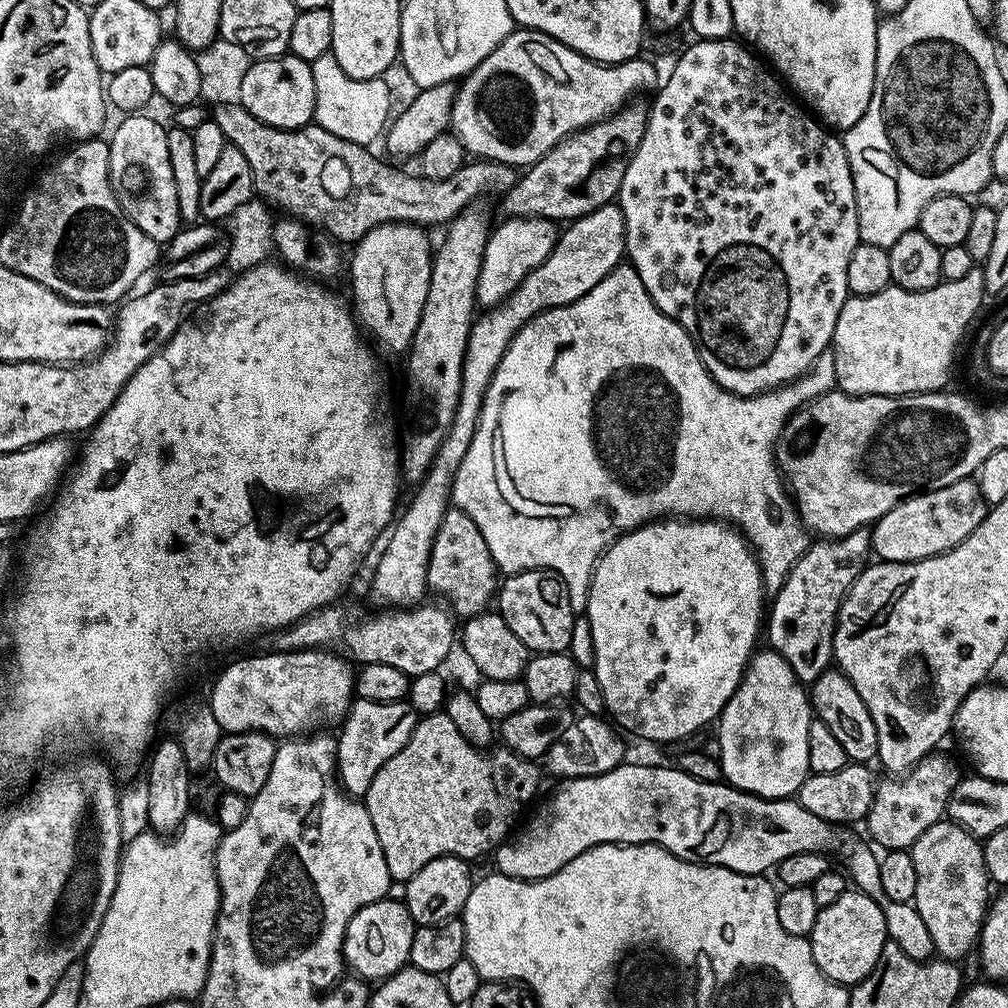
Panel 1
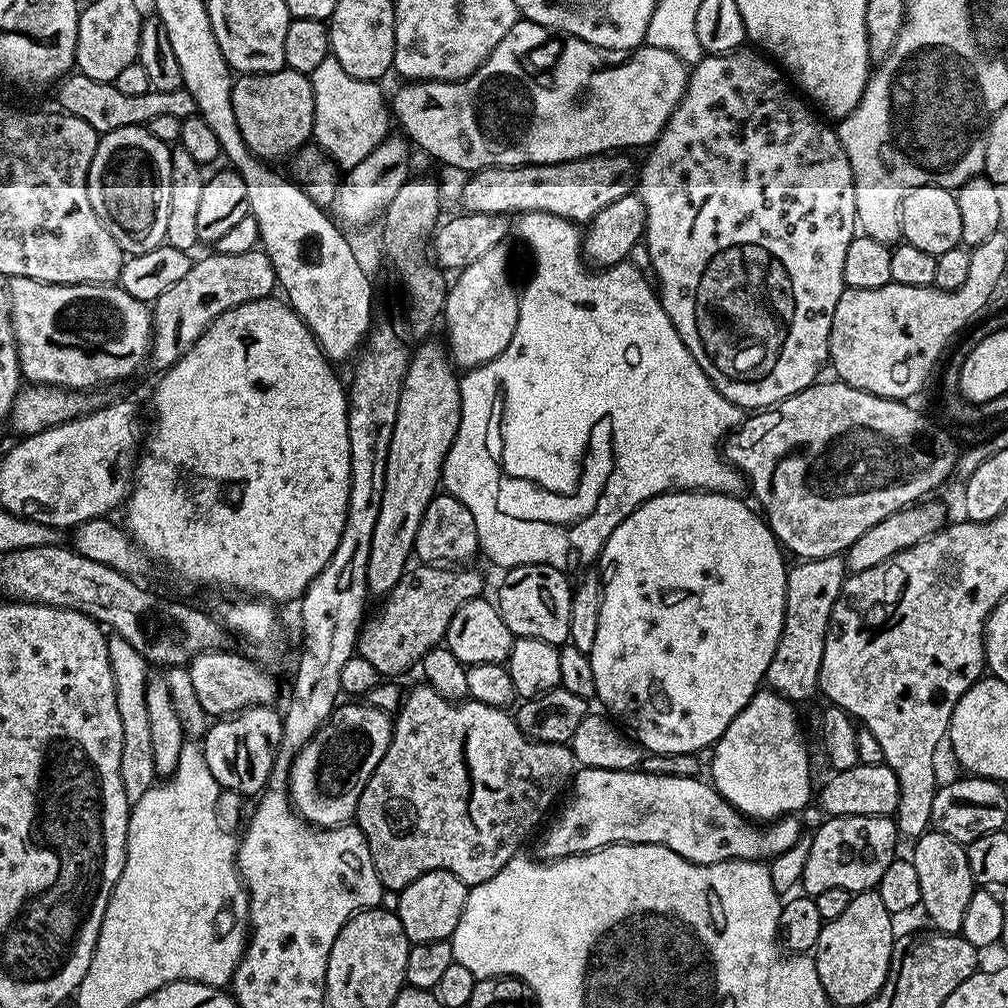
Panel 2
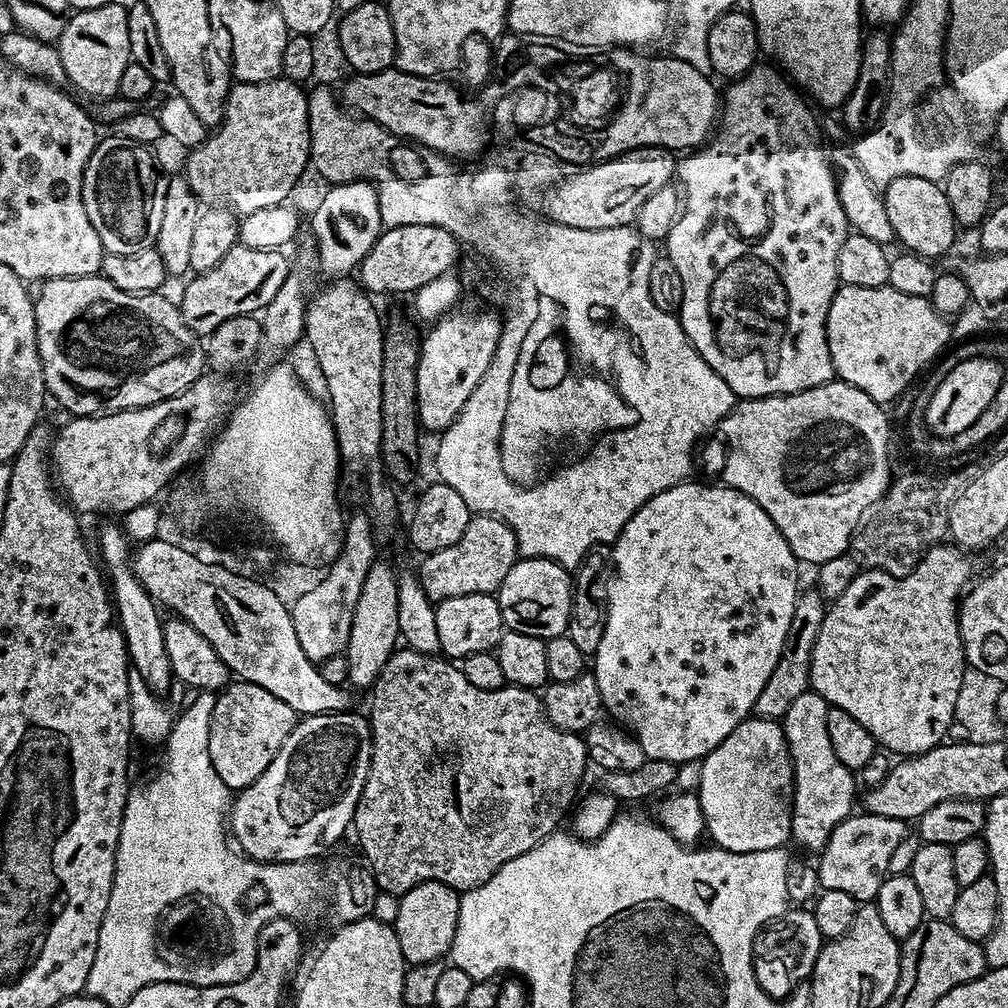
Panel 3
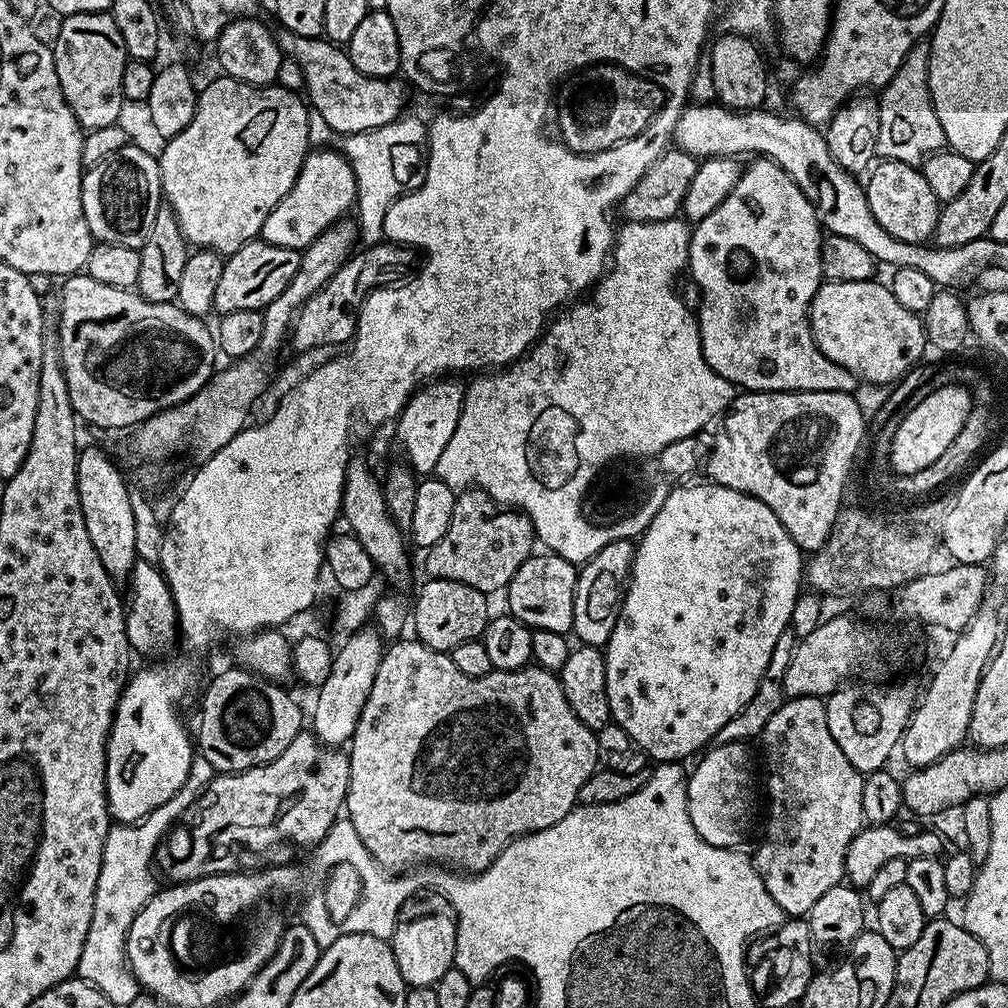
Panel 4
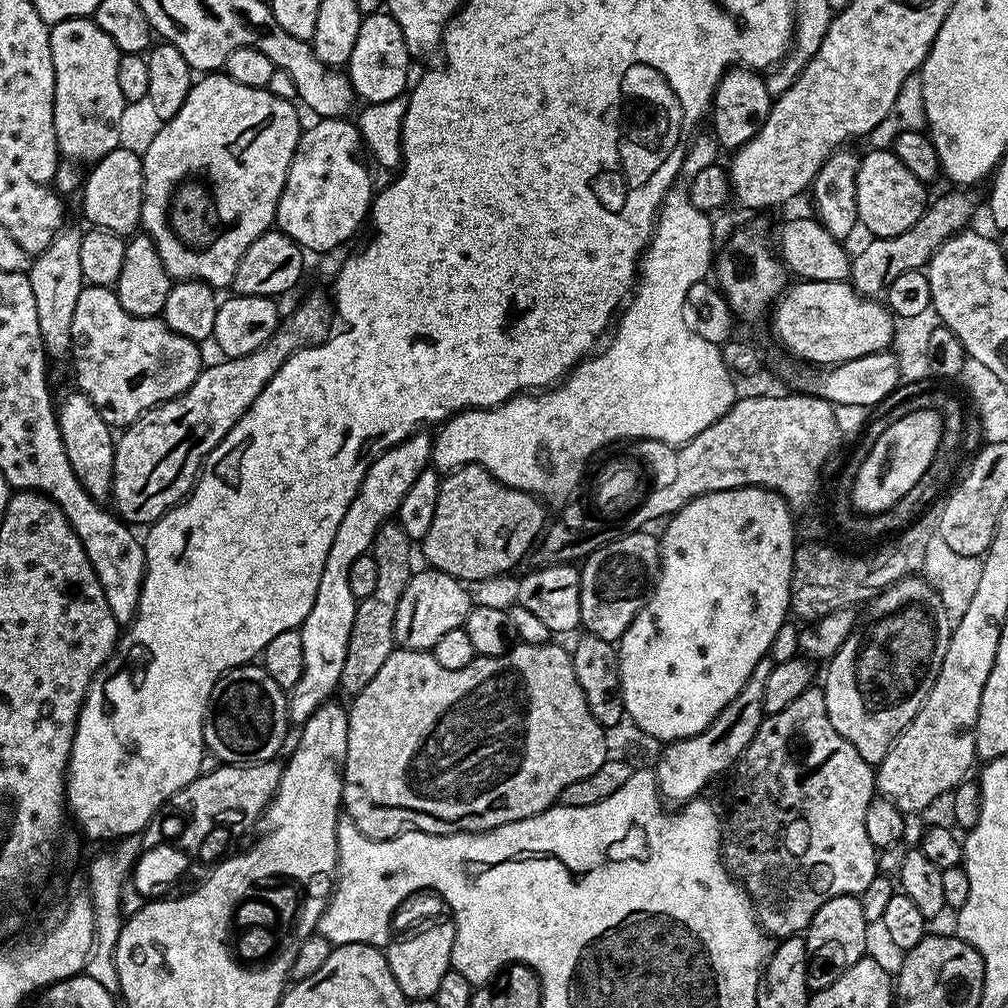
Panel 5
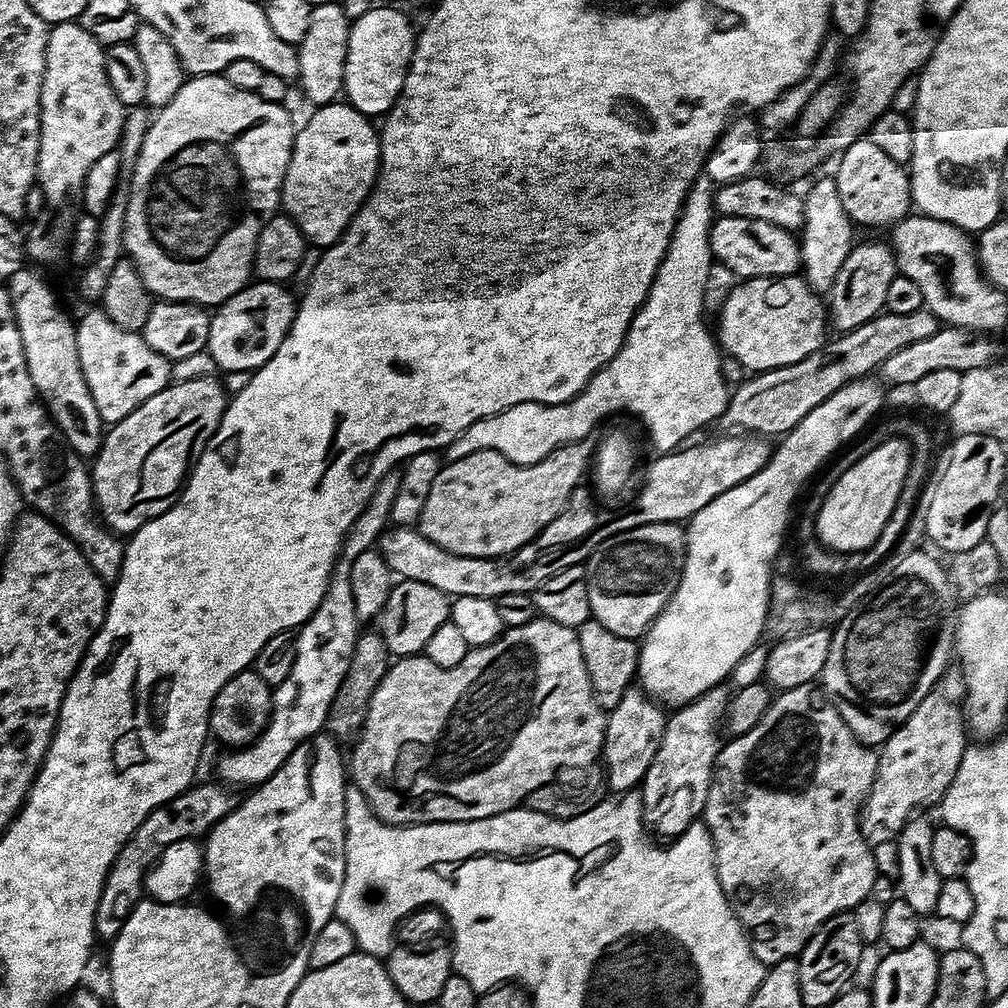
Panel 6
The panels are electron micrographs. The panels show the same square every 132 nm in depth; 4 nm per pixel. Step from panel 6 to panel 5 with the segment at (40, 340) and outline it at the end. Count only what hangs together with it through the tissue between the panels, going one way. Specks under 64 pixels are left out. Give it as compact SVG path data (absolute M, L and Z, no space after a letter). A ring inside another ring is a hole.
M71 391L66 393L61 400L59 397L56 414L66 458L70 458L70 466L74 466L74 474L78 474L78 482L82 482L82 486L93 498L104 502L112 495L114 454L116 453L114 428L113 425L106 423L102 414L98 414L94 402L90 402L90 398L86 398L84 392Z

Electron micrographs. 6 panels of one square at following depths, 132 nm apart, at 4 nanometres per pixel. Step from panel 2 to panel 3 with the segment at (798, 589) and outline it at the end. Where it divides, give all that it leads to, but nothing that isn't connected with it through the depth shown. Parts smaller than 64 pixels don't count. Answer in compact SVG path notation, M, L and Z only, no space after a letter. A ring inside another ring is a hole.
M816 590L801 591L796 597L794 618L790 618L790 630L786 630L786 642L782 646L782 654L778 658L778 666L774 666L774 674L766 678L766 686L762 686L762 694L758 694L755 715L762 720L780 720L790 710L796 699L809 691L810 662L814 642L818 638L818 630L822 630L826 600Z

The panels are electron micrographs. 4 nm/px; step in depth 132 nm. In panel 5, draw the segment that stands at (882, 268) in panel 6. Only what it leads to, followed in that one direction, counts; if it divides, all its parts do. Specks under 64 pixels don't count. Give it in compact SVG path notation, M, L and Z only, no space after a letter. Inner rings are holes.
M952 190L945 196L940 196L931 201L925 207L922 218L910 226L910 230L902 230L902 234L893 236L878 236L869 239L869 244L852 256L852 274L850 283L861 296L876 298L881 295L894 278L907 272L921 271L927 265L928 260L942 246L942 242L965 231L976 212L976 196L972 190ZM936 200L936 201L935 201ZM880 292L880 293L879 293Z

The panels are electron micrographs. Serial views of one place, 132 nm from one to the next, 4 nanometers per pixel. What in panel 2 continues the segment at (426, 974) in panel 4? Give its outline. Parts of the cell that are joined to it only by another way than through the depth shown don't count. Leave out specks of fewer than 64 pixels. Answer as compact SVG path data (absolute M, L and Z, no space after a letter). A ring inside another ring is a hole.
M430 870L422 874L410 886L398 893L400 901L395 914L402 922L402 930L406 934L409 945L422 942L451 941L454 930L462 918L462 910L466 906L469 885L463 884L453 872L446 870Z

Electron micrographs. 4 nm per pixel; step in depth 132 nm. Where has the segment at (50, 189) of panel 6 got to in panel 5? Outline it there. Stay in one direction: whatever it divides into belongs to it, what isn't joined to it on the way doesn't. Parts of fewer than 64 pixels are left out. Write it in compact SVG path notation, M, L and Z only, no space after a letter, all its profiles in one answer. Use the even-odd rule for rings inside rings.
M74 18L53 24L48 37L50 58L54 62L54 130L60 155L75 162L98 161L120 147L119 130L126 124L126 101L118 87L118 62L122 55L120 48L114 38L110 38L110 34L106 34L106 30L102 30L102 26L98 26L92 18ZM65 226L46 246L46 250L35 253L26 275L30 290L34 290L34 310L38 310L38 330L42 330L44 354L49 361L68 360L72 355L72 323L74 306L78 306L78 294L85 288L80 265L81 229Z

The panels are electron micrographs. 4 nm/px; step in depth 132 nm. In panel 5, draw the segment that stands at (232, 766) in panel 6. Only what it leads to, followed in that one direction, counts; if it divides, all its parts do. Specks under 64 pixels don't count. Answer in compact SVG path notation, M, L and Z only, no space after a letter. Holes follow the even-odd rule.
M417 430L402 443L383 452L370 470L366 470L366 478L358 494L354 494L354 502L350 502L350 506L346 506L346 514L342 514L334 542L330 542L330 554L326 554L326 566L322 566L322 579L318 581L318 594L314 594L314 606L298 629L302 638L304 673L287 693L288 718L293 725L303 726L314 710L333 699L332 691L335 693L339 689L350 642L350 626L354 626L358 603L354 590L350 590L350 566L354 566L359 556L369 555L374 534L378 534L380 527L399 513L406 490L414 486L422 470L430 467L432 441L431 435Z

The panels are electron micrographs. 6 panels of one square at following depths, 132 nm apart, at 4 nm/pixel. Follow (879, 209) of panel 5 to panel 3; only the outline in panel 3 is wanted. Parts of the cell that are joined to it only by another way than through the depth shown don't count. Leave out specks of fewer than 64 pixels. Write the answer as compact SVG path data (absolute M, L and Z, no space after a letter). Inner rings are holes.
M903 176L894 178L882 192L886 206L886 218L890 218L890 226L894 230L896 240L904 243L907 251L917 256L937 258L944 256L956 244L958 225L954 218L954 210L950 210L950 202L946 202L943 187L937 181L926 178Z

